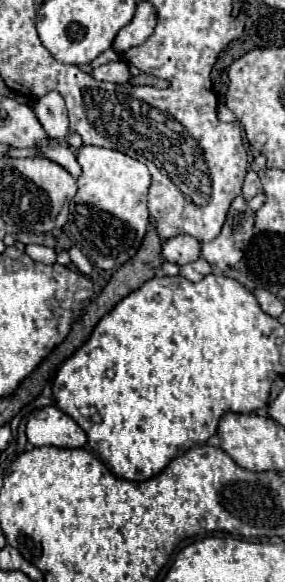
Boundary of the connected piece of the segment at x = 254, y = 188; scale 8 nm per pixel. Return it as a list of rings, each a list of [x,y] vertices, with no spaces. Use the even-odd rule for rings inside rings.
[[[250,169],[248,171],[248,177],[244,179],[244,189],[242,189],[242,195],[246,201],[250,201],[254,195],[257,195],[262,191],[262,183],[260,183],[260,177]]]

